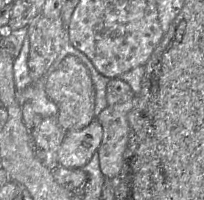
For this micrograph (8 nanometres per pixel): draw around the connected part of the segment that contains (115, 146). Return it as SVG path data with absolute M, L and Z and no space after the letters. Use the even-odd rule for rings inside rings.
M133 98L107 105L96 116L102 127L101 143L96 153L101 172L108 180L116 180L121 174L123 155L129 139L128 113L133 105Z

